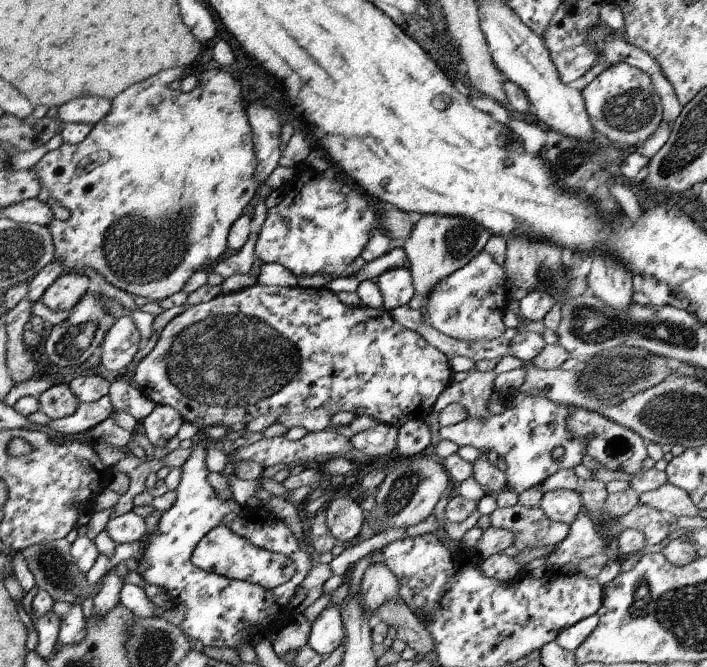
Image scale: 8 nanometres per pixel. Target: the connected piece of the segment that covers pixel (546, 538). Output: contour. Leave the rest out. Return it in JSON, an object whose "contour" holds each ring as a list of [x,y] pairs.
{"contour":[[[519,503],[496,508],[489,516],[492,527],[512,530],[516,536],[514,544],[520,552],[558,545],[566,539],[571,528],[548,519],[539,506],[524,508]]]}

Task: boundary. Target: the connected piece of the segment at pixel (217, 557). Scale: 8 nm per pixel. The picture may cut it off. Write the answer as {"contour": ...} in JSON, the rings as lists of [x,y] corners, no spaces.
{"contour":[[[222,522],[206,531],[205,536],[195,546],[191,562],[205,572],[255,583],[264,588],[278,587],[280,584],[288,582],[295,572],[294,562],[288,556],[254,546],[246,538],[233,533]]]}

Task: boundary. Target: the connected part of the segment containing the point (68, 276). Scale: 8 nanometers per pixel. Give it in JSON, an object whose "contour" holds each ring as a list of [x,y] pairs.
{"contour":[[[67,270],[42,294],[40,302],[52,311],[71,310],[87,295],[90,283],[84,273]]]}

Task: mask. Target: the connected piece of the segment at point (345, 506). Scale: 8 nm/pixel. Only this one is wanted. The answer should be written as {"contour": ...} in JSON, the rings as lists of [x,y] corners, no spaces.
{"contour":[[[336,494],[329,502],[326,512],[328,529],[336,540],[346,542],[349,536],[358,536],[363,526],[364,515],[352,494]]]}

